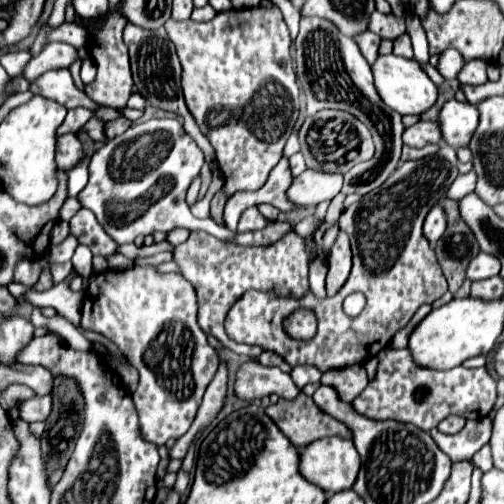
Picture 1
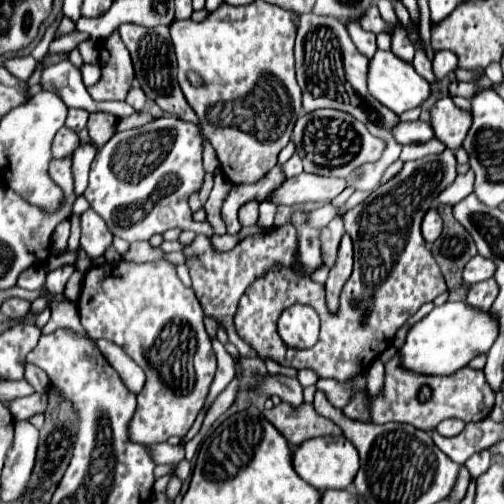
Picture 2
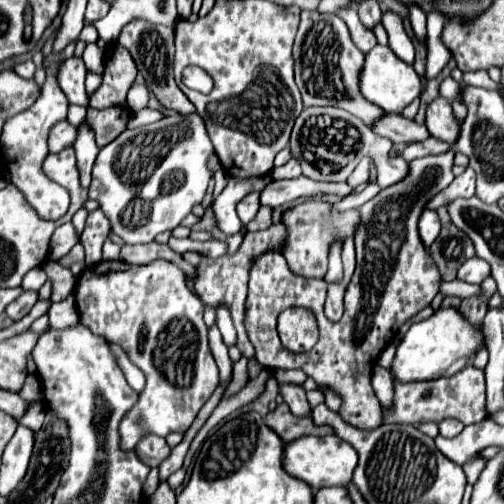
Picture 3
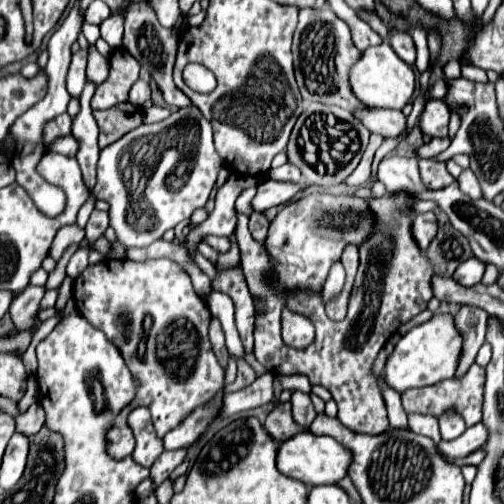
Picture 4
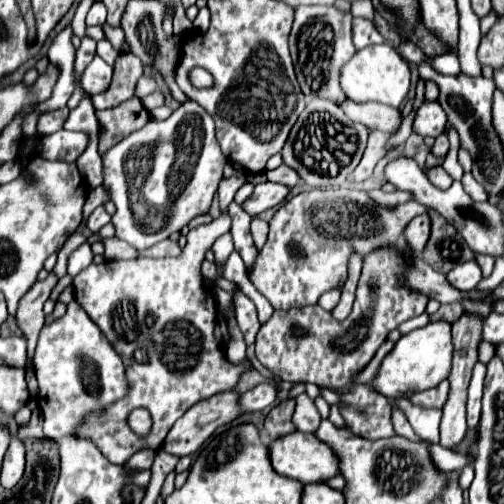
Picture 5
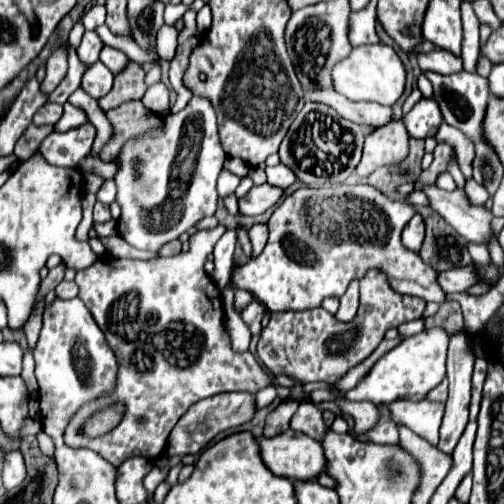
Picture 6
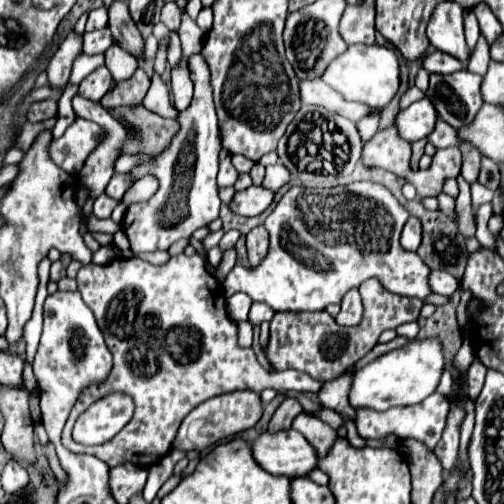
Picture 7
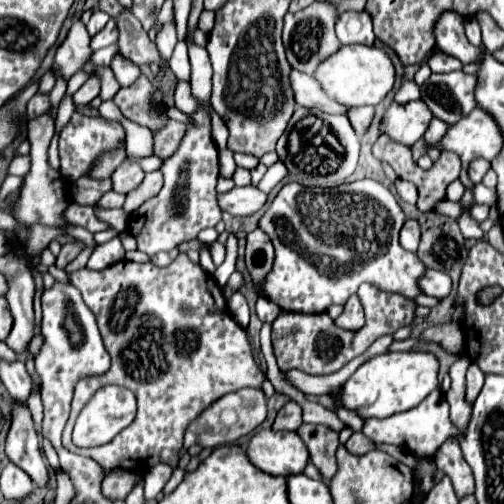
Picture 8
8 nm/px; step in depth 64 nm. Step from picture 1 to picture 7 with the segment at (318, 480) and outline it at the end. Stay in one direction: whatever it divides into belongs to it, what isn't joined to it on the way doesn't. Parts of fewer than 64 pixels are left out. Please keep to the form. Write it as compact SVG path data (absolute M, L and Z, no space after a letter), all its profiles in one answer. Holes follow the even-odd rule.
M284 430L276 434L260 434L252 444L254 460L270 474L288 476L290 480L308 476L318 468L316 448L296 430Z

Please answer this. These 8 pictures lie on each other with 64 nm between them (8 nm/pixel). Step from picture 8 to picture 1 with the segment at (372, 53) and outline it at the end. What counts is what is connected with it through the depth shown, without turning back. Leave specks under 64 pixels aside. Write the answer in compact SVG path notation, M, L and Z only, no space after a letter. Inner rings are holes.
M394 54L378 56L378 60L372 66L372 74L374 74L376 90L380 92L380 98L384 100L384 104L388 104L398 114L418 114L420 116L426 110L430 110L438 100L436 84L428 78L428 74L422 70L422 66L416 60L394 56Z

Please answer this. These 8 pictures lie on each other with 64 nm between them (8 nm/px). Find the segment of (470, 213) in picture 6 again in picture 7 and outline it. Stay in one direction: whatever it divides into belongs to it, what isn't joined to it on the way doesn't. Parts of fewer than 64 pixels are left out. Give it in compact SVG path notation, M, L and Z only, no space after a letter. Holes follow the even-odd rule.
M442 192L438 196L438 204L440 204L440 212L444 212L448 218L456 220L456 198L452 198L452 196Z

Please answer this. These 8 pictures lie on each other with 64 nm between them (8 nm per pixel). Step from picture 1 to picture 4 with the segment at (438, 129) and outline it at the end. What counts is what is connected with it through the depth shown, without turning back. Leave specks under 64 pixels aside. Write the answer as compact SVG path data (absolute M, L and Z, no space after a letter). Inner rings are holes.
M372 108L368 112L356 112L356 118L360 118L372 134L380 134L384 138L400 138L408 130L406 116L400 110Z

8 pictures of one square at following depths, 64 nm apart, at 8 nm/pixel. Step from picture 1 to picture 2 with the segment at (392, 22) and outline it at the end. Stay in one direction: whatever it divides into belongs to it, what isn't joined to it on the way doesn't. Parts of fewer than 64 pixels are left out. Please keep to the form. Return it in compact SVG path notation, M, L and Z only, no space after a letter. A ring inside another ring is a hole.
M372 6L372 8L362 16L360 26L362 26L364 30L374 32L374 34L382 34L382 32L392 34L392 32L394 32L394 26L386 24L386 22L382 20L382 16L380 16L380 12L378 12L378 8L376 8L376 6Z

